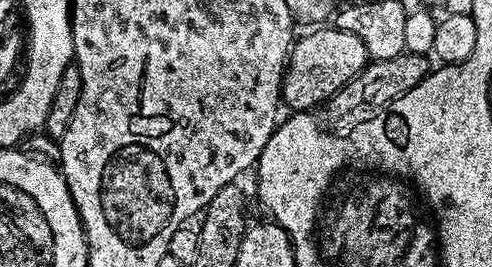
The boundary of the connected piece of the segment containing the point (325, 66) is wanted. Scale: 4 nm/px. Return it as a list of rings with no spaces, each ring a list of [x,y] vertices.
[[[317,26],[306,36],[298,35],[289,50],[285,77],[281,80],[281,99],[284,107],[293,112],[317,110],[336,94],[351,78],[355,78],[370,63],[367,46],[355,34],[332,26]]]

